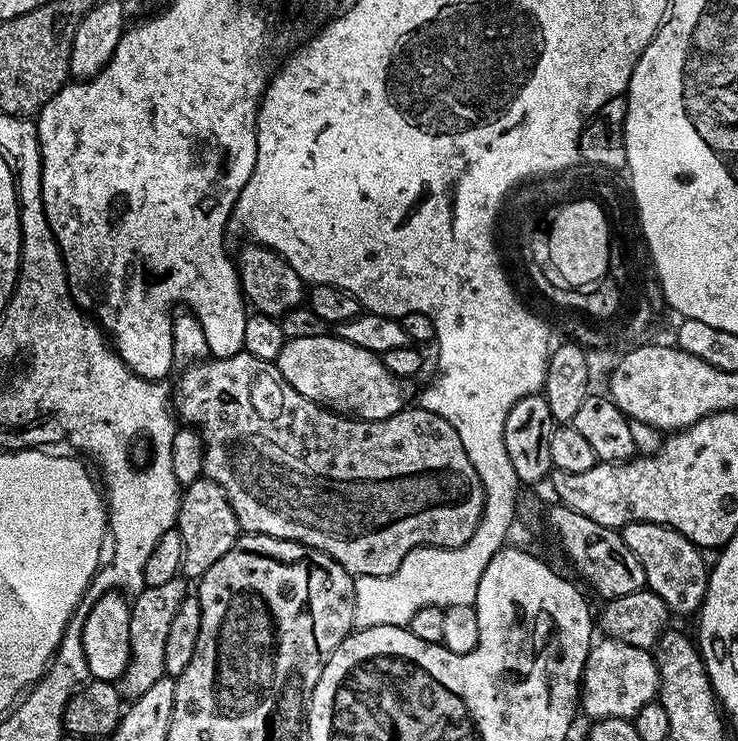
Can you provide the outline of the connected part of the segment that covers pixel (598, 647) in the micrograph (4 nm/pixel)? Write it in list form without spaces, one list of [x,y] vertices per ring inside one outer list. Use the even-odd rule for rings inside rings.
[[[600,638],[588,650],[578,704],[592,720],[604,720],[607,716],[626,720],[636,716],[642,706],[653,703],[659,690],[656,657],[649,649],[630,646],[621,640]]]

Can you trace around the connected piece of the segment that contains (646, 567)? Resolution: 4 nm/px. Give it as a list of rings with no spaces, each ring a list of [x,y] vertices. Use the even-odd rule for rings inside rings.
[[[632,520],[619,529],[619,534],[630,546],[634,558],[642,562],[644,582],[647,591],[658,594],[666,602],[669,613],[688,616],[699,613],[700,605],[708,589],[709,565],[704,565],[705,556],[701,549],[691,544],[678,530],[666,524],[655,524],[642,520]]]

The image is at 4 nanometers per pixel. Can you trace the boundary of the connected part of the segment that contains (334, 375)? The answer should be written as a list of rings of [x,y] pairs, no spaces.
[[[335,334],[285,339],[282,354],[274,363],[298,394],[342,416],[381,420],[398,414],[409,403],[404,393],[405,381],[394,375],[377,353],[362,350],[362,346],[354,346],[354,342],[346,342]]]

